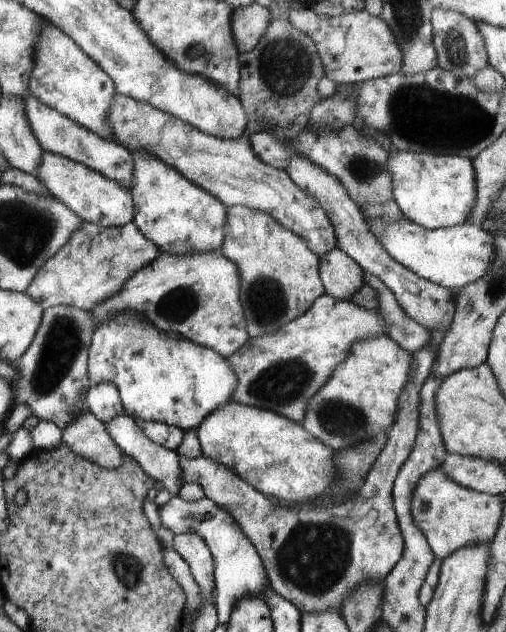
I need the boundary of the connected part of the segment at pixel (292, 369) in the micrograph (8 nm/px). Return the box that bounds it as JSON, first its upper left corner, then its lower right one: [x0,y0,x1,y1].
[225,292,386,424]

